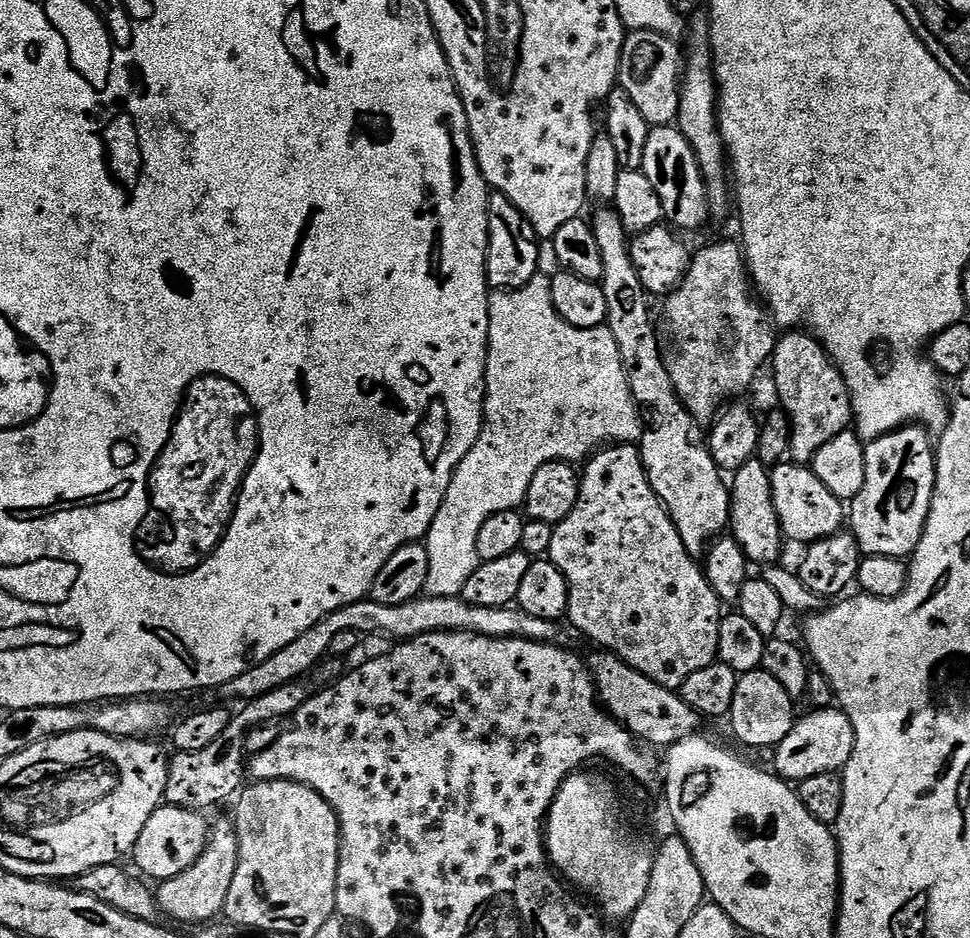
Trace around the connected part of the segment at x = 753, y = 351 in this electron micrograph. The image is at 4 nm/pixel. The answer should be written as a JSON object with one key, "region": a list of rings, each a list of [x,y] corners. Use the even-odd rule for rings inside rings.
{"region":[[[720,238],[717,244],[702,249],[697,256],[695,253],[688,261],[688,269],[680,286],[668,293],[663,304],[664,312],[668,315],[668,328],[672,331],[673,352],[667,353],[666,363],[674,382],[674,390],[697,424],[711,425],[725,403],[724,396],[740,398],[755,382],[760,367],[763,364],[765,367],[771,361],[778,339],[777,325],[770,319],[763,303],[754,295],[743,247],[735,239]],[[735,324],[740,333],[736,336],[736,345],[727,352],[723,344],[724,335]]]}

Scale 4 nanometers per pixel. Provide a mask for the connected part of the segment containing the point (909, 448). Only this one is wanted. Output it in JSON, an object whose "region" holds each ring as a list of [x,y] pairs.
{"region":[[[905,426],[865,443],[866,482],[862,482],[862,490],[858,490],[850,502],[850,531],[864,556],[908,558],[919,546],[936,489],[936,453],[933,441],[928,441],[927,435],[929,433],[923,427]]]}

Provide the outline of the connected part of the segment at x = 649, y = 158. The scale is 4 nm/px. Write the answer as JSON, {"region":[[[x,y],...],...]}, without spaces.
{"region":[[[675,126],[650,127],[650,138],[646,138],[646,151],[640,171],[646,174],[646,178],[650,178],[654,191],[658,193],[658,198],[662,198],[664,220],[673,229],[681,233],[692,232],[695,228],[702,227],[704,223],[709,223],[706,182],[700,173],[698,158],[694,158],[694,150],[690,142],[686,142],[679,128]]]}

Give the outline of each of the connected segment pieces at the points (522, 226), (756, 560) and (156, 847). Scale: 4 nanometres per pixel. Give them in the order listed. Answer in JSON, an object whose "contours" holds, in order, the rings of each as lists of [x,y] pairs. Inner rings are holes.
{"contours":[[[[493,191],[488,198],[488,257],[486,274],[492,290],[511,290],[526,286],[538,274],[538,256],[541,241],[534,226],[502,193]]],[[[760,458],[746,462],[731,477],[730,495],[732,515],[730,517],[730,536],[736,540],[753,565],[767,566],[775,564],[781,558],[780,551],[786,545],[786,537],[780,530],[778,514],[772,501],[772,477],[769,465],[764,465]]],[[[161,806],[152,815],[150,822],[146,822],[142,834],[138,834],[134,857],[149,881],[163,882],[182,874],[182,870],[189,868],[204,853],[204,847],[208,845],[210,824],[200,816],[203,815],[199,811],[190,808]]]]}

